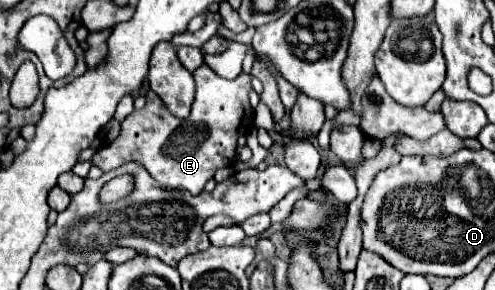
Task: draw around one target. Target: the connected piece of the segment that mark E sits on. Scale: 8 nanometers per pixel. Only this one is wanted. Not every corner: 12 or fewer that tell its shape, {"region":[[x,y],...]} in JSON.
{"region":[[192,74],[186,120],[154,92],[92,164],[138,160],[200,194],[252,128],[252,76]]}

